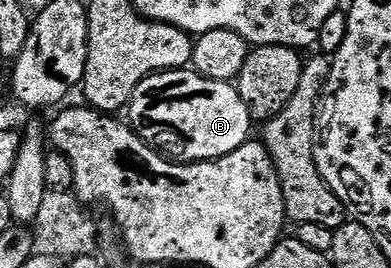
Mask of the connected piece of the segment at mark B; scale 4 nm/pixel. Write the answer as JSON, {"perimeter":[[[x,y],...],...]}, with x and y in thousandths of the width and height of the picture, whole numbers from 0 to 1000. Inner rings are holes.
{"perimeter":[[[491,254],[471,261],[417,261],[409,276],[389,276],[350,317],[340,358],[338,407],[350,407],[361,437],[355,496],[363,522],[394,560],[435,597],[465,612],[486,604],[547,604],[555,590],[578,590],[627,530],[639,526],[652,444],[637,418],[637,396],[616,369],[616,340],[598,310],[563,306],[524,291]]]}

